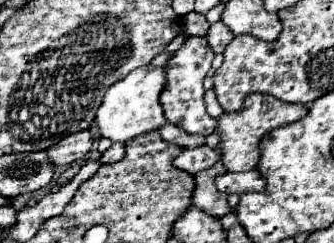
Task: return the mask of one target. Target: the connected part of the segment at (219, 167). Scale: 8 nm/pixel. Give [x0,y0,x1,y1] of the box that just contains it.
[192,161,233,217]

